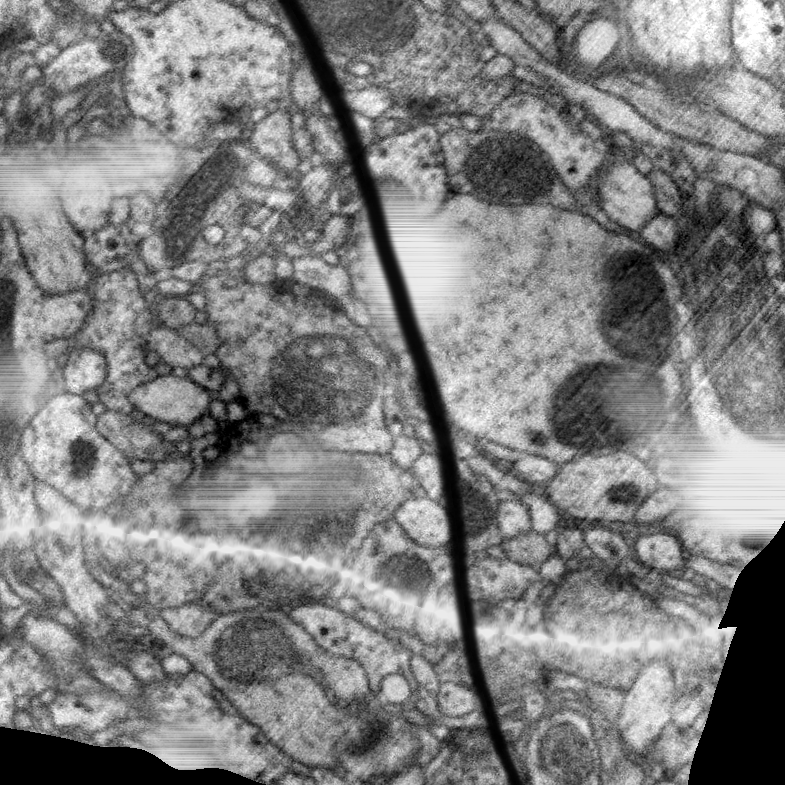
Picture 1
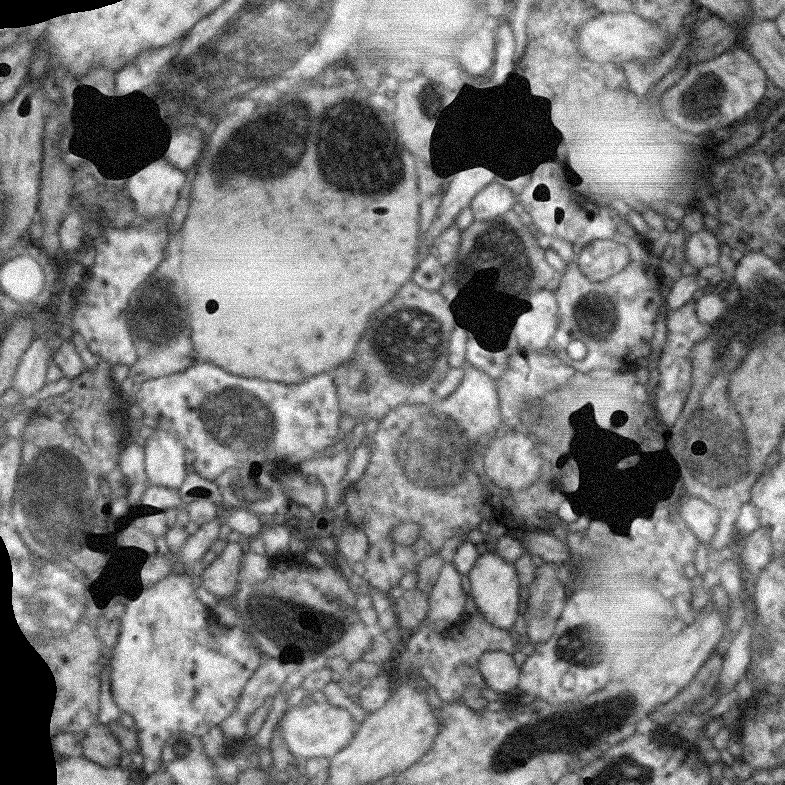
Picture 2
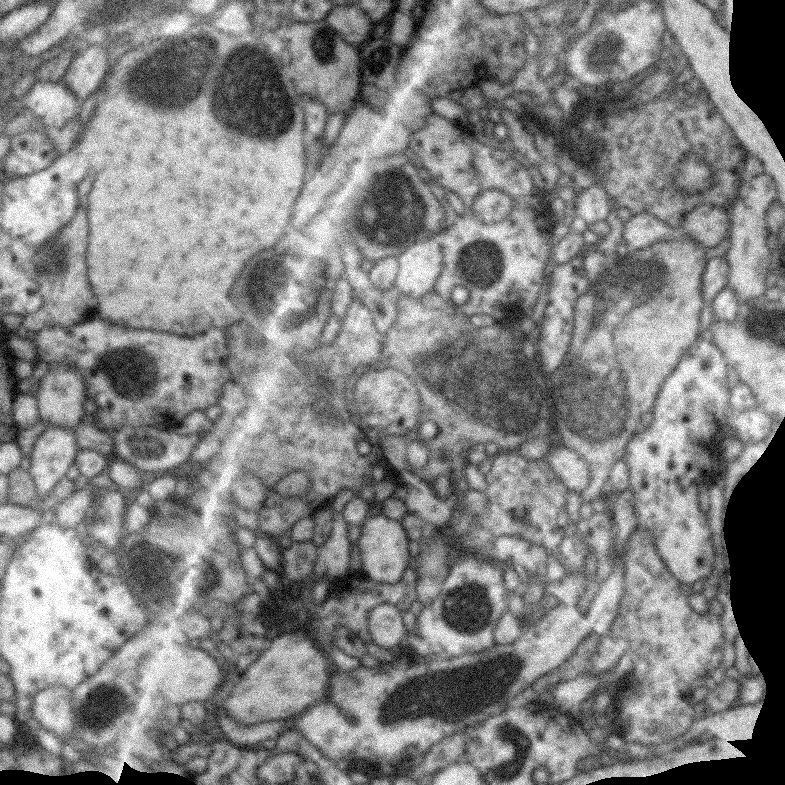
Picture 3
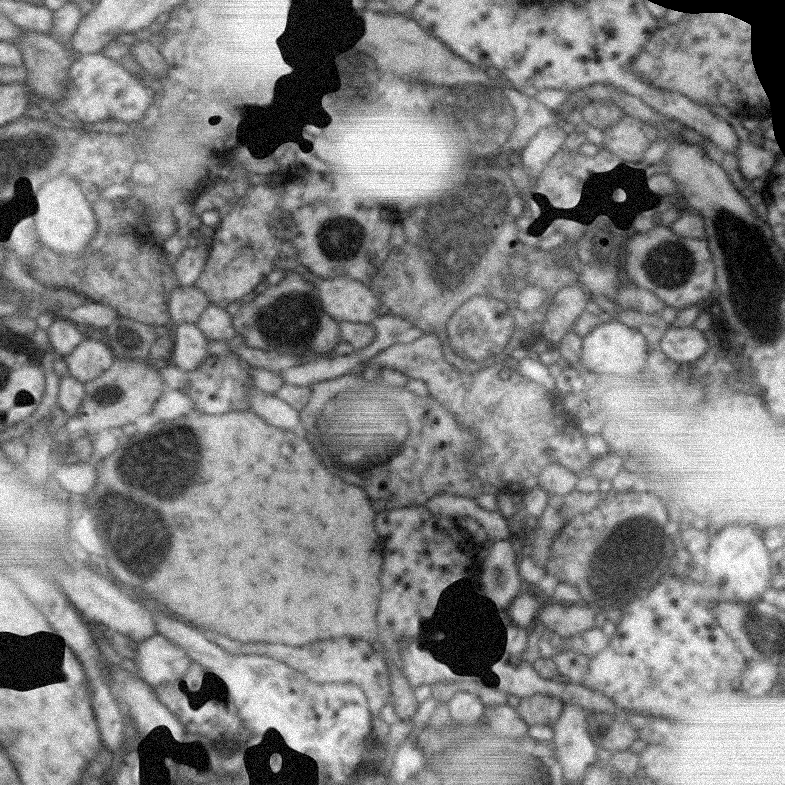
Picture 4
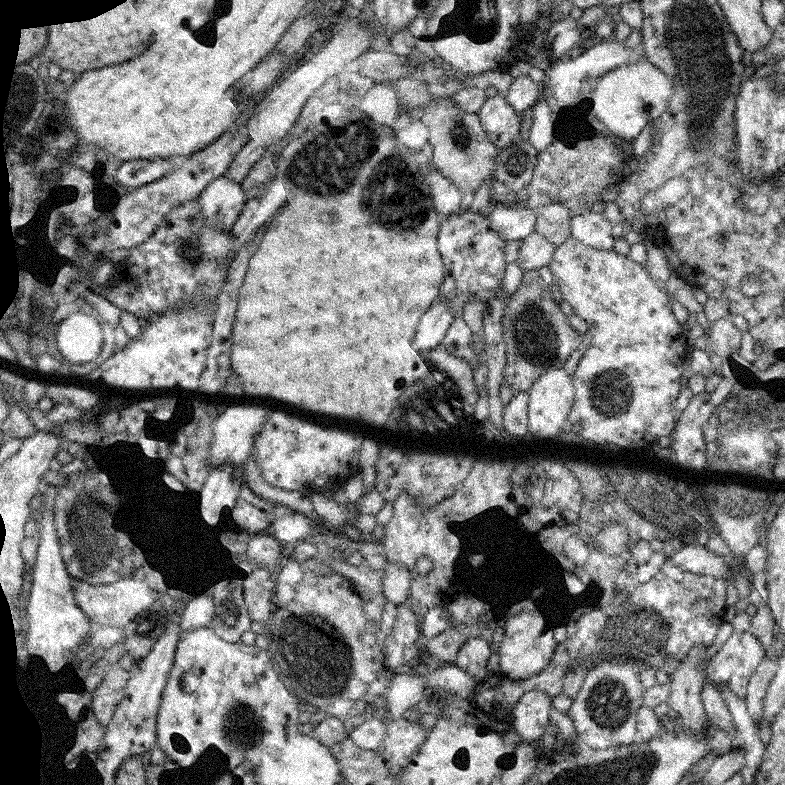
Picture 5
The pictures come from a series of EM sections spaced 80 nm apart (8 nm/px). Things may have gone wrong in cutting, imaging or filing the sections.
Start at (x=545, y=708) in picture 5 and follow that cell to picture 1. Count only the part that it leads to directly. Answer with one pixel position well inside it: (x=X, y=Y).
(x=85, y=370)

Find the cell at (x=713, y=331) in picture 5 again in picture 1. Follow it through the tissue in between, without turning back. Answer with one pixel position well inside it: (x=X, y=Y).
(x=456, y=701)

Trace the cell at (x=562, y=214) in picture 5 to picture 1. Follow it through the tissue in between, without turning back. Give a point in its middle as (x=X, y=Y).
(x=528, y=549)

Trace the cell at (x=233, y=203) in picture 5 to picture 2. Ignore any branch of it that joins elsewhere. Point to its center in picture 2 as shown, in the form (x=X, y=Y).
(x=153, y=189)

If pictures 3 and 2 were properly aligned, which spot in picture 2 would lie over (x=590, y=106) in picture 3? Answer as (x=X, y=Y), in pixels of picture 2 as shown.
(x=691, y=152)

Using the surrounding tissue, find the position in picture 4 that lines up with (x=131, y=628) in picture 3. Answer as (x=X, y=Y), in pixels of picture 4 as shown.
(x=680, y=593)

